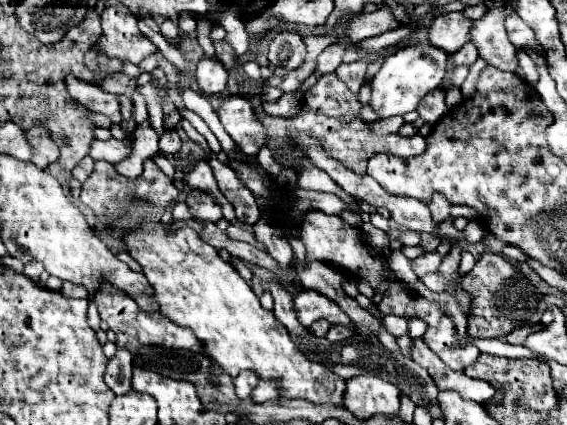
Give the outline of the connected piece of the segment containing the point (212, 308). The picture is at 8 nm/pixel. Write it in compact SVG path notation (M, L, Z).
M163 225L143 227L137 233L125 235L123 241L129 247L129 255L143 267L147 281L151 281L163 317L175 321L181 327L189 327L199 339L199 343L203 345L205 355L211 357L225 373L229 373L231 377L237 377L241 371L249 369L249 371L255 371L259 379L277 381L279 391L281 391L279 397L285 397L285 399L299 397L299 399L307 399L311 403L321 403L321 405L343 405L345 381L337 373L333 373L329 367L307 359L291 341L289 331L275 319L275 315L261 307L257 295L245 283L245 279L231 267L231 263L223 261L217 249L201 241L201 237L191 227L179 229L179 233L167 233Z

